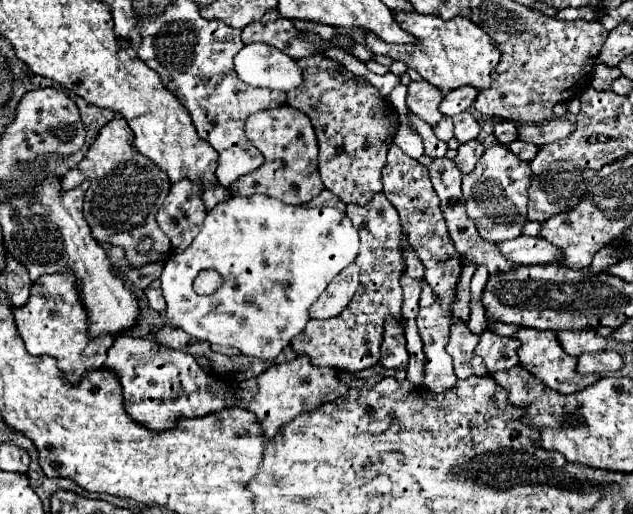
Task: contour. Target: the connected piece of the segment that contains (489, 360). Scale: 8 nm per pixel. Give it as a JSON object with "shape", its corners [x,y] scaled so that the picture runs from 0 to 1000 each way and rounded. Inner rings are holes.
{"shape":[[[766,642],[757,654],[757,669],[750,677],[750,689],[763,696],[766,712],[779,728],[785,720],[804,720],[820,708],[817,677],[820,677],[820,661],[795,658],[795,654],[779,650],[776,642]]]}

